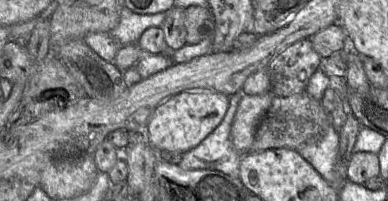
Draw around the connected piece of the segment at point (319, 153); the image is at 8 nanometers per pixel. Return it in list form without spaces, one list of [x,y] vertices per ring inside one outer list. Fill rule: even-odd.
[[[332,126],[314,142],[296,151],[329,184],[336,184],[335,164],[339,147],[339,132]]]

